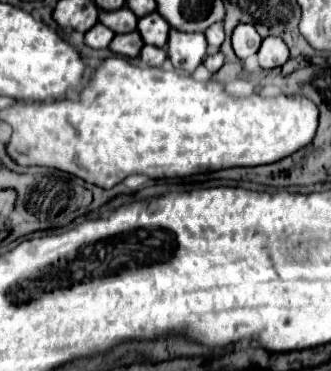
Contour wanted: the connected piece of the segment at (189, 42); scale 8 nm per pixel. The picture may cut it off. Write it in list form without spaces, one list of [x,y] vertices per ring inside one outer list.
[[[171,29],[167,49],[175,71],[183,71],[185,67],[187,73],[193,73],[207,57],[207,39],[203,33],[183,33]]]

